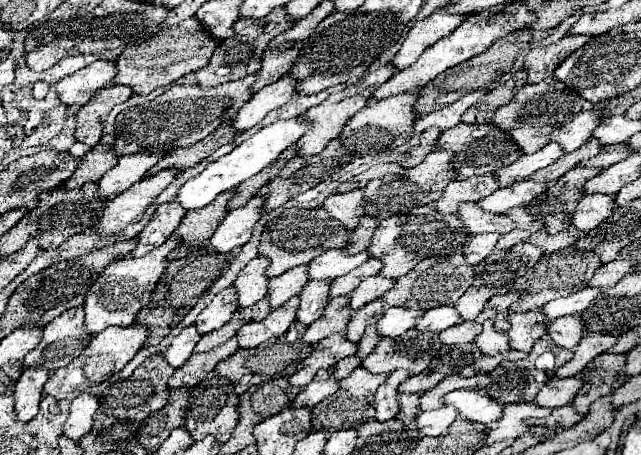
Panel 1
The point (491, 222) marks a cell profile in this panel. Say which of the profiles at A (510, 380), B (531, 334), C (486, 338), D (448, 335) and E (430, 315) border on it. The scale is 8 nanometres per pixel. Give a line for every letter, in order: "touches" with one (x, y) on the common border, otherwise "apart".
A: apart
B: apart
C: apart
D: apart
E: apart

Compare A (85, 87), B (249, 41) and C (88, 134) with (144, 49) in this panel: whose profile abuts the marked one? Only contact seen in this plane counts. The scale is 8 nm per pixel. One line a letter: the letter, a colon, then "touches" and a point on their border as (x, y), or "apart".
A: touches (115, 73)
B: touches (207, 60)
C: touches (124, 85)

